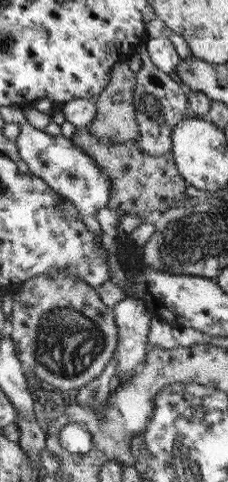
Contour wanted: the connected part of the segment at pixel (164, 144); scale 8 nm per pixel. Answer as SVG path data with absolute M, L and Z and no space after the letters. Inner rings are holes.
M143 40L140 43L137 45L137 53L143 61L143 66L136 74L136 86L133 88L133 109L136 113L139 130L137 138L139 148L141 148L141 152L145 152L145 156L170 155L171 150L173 150L173 142L171 142L173 127L183 118L191 116L186 89L174 82L167 74L160 72L156 66L153 66L152 60L149 60L150 54L147 54L146 41Z

